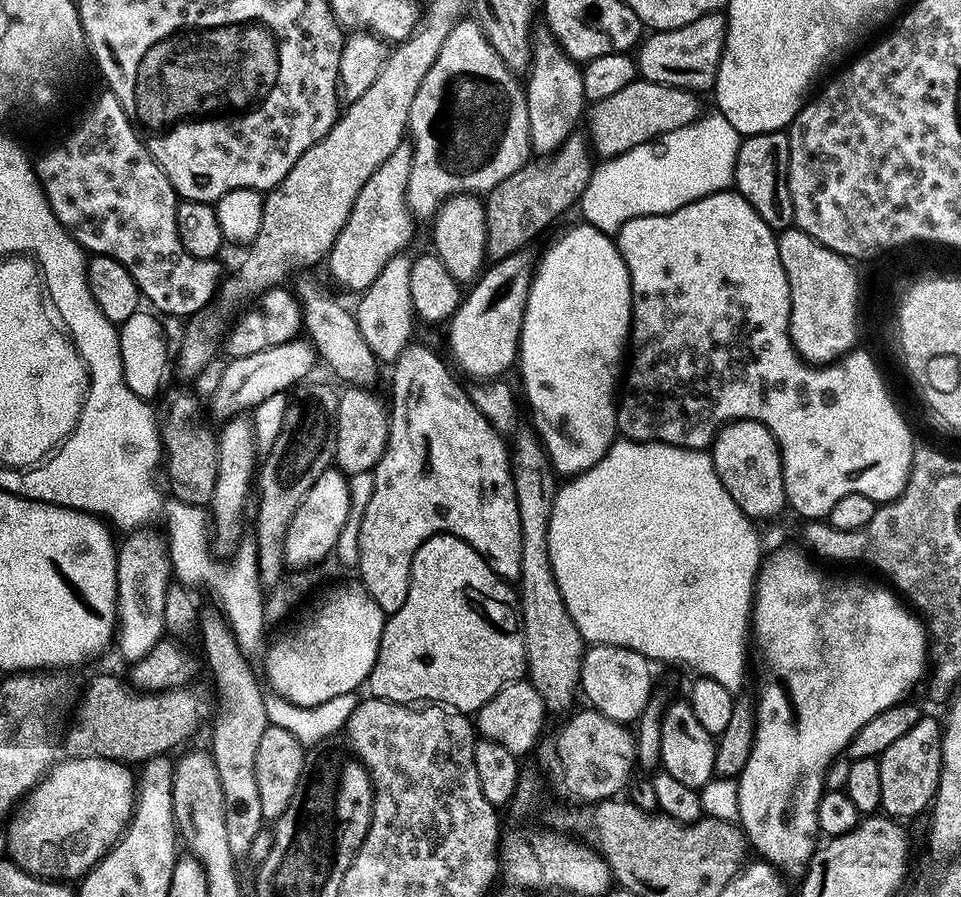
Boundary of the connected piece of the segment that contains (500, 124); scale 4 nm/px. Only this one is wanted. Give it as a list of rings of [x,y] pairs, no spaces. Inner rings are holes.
[[[461,19],[454,30],[450,30],[410,106],[407,135],[412,145],[412,165],[408,179],[408,208],[413,217],[435,217],[440,205],[450,196],[490,193],[503,179],[529,162],[533,151],[525,85],[516,80],[519,80],[517,73],[502,62],[475,19]]]

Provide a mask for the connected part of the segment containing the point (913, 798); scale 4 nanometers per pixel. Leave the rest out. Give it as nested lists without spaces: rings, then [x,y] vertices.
[[[928,714],[921,715],[914,727],[897,738],[878,758],[881,776],[880,805],[883,815],[893,818],[927,813],[936,798],[942,770],[942,742],[944,734],[941,721]]]

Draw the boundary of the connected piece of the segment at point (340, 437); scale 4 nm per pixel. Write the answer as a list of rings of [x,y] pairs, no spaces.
[[[348,386],[339,393],[340,401],[336,411],[336,458],[335,467],[345,476],[351,477],[371,472],[388,449],[388,421],[390,408],[372,393],[368,386]]]

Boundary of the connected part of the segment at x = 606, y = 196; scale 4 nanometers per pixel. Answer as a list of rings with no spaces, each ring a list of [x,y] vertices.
[[[719,114],[701,115],[690,126],[682,126],[682,130],[674,130],[670,134],[662,134],[656,140],[646,142],[642,146],[634,146],[620,156],[613,156],[597,163],[592,170],[592,177],[582,194],[578,205],[583,219],[592,224],[599,232],[615,234],[628,220],[639,216],[664,216],[701,200],[703,196],[713,196],[715,192],[725,191],[733,183],[732,175],[738,158],[742,137],[726,118]]]

